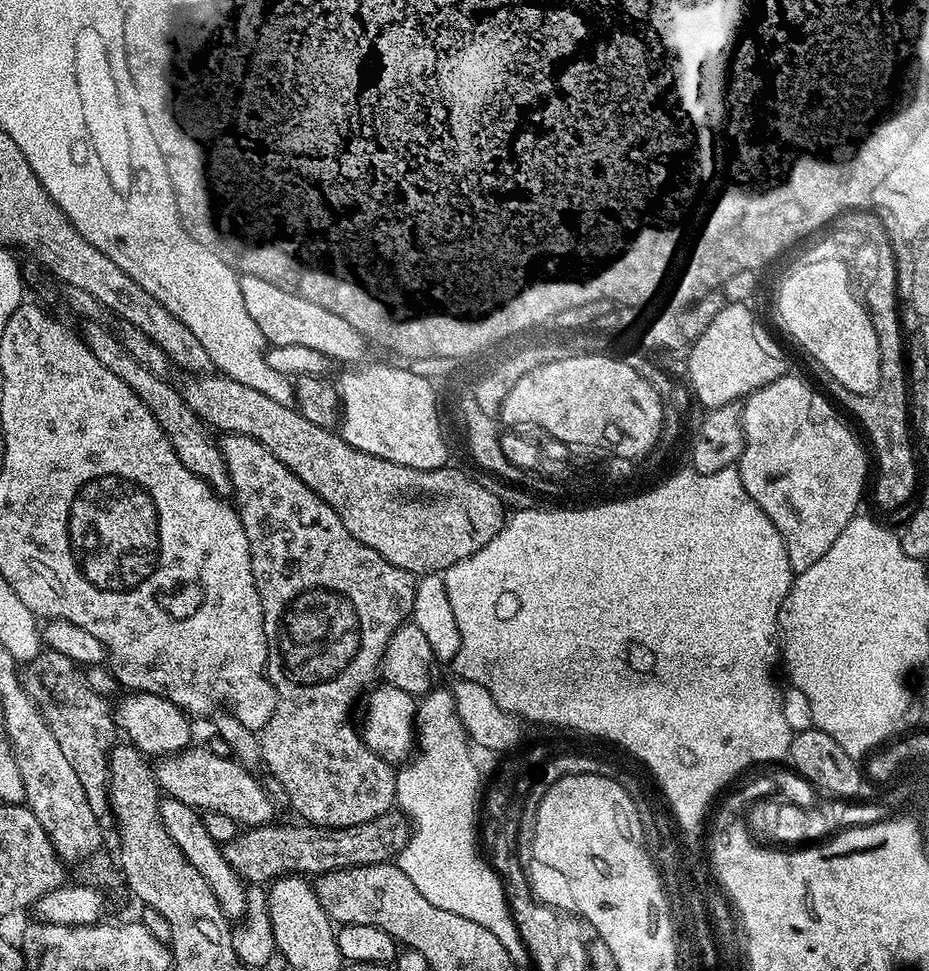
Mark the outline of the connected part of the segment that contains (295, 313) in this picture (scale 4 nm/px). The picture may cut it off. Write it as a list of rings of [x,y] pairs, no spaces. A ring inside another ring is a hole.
[[[252,276],[242,278],[240,283],[242,298],[246,302],[246,310],[250,310],[250,318],[262,330],[265,341],[269,345],[308,346],[318,350],[329,361],[344,360],[348,352],[366,344],[366,338],[346,318],[338,318],[338,314],[330,314],[330,310],[322,310],[318,302],[310,302],[301,296],[295,296],[284,288],[274,286],[274,282],[266,282],[266,278]]]

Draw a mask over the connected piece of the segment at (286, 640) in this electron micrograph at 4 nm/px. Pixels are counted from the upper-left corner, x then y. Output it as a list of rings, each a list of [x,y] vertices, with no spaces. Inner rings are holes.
[[[224,434],[219,437],[218,443],[230,474],[234,504],[239,511],[242,526],[246,530],[246,538],[250,542],[254,582],[258,586],[258,594],[262,602],[264,633],[268,643],[268,681],[272,683],[276,691],[274,714],[270,718],[270,722],[266,722],[266,726],[261,728],[258,733],[263,767],[268,767],[269,774],[280,783],[280,788],[288,795],[293,810],[304,819],[301,821],[318,828],[345,828],[346,826],[358,826],[362,822],[370,822],[374,818],[393,811],[396,804],[397,769],[393,765],[387,764],[382,758],[378,758],[365,746],[357,725],[355,728],[354,725],[348,724],[348,715],[351,714],[352,703],[359,698],[360,691],[362,691],[362,696],[365,689],[377,679],[380,659],[384,657],[384,651],[390,638],[411,617],[417,577],[413,573],[386,562],[386,558],[382,558],[382,554],[378,554],[374,550],[370,550],[370,546],[358,542],[358,538],[354,538],[354,534],[350,534],[350,530],[346,530],[346,526],[342,526],[342,518],[338,518],[338,514],[333,508],[321,496],[315,496],[285,464],[278,462],[278,458],[274,458],[274,454],[268,452],[266,446],[262,446],[262,442],[248,436]]]

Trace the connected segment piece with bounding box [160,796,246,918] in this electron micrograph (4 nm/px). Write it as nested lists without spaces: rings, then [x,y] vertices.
[[[164,796],[160,802],[160,817],[162,826],[166,826],[166,834],[186,854],[190,866],[206,878],[206,882],[212,887],[214,898],[218,898],[220,908],[224,911],[225,916],[229,918],[239,917],[246,908],[246,884],[242,877],[226,862],[224,851],[219,843],[210,836],[210,830],[204,824],[204,817],[197,809],[186,806],[186,802],[178,802],[178,798],[173,796]]]

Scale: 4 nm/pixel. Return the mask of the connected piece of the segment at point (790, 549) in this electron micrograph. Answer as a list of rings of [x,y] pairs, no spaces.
[[[785,374],[762,386],[743,401],[744,449],[738,467],[746,494],[750,494],[766,518],[774,522],[778,534],[782,534],[790,566],[793,573],[798,573],[810,570],[857,516],[856,507],[864,496],[868,468],[870,472],[870,456],[862,440],[860,445],[859,438],[852,433],[851,426],[836,413],[837,405],[819,387],[811,388],[802,377],[792,375]]]

